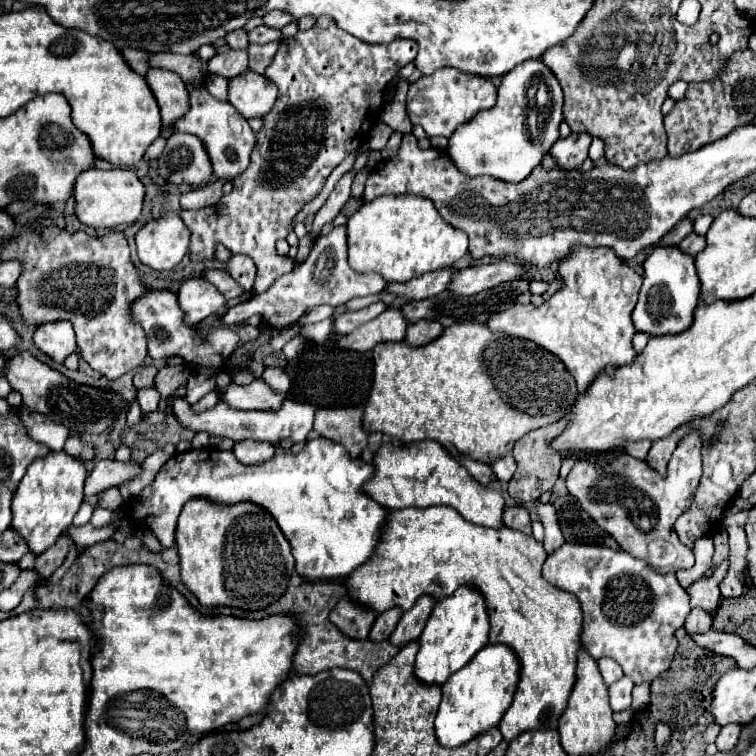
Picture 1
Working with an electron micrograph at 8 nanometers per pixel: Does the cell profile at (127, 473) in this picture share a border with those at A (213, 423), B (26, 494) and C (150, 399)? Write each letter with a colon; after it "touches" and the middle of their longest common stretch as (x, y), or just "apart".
A: apart
B: touches (83, 484)
C: apart

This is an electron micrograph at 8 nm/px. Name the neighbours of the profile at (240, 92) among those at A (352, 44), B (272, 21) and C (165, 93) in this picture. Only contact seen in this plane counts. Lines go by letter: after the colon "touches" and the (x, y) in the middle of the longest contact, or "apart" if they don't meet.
A: touches (277, 93)
B: apart
C: apart

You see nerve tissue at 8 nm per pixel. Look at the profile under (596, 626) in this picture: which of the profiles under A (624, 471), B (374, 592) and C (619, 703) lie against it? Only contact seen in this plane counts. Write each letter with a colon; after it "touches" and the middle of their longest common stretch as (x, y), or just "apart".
A: touches (646, 562)
B: touches (566, 591)
C: touches (630, 678)

